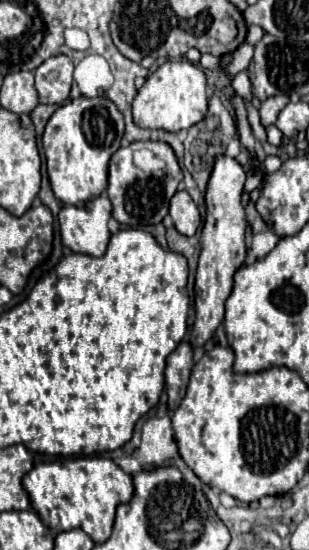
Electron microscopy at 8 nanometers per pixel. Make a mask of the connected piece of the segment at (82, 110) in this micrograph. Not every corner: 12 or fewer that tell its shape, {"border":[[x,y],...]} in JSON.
{"border":[[76,98],[46,124],[54,196],[80,206],[108,186],[124,136],[108,98]]}

